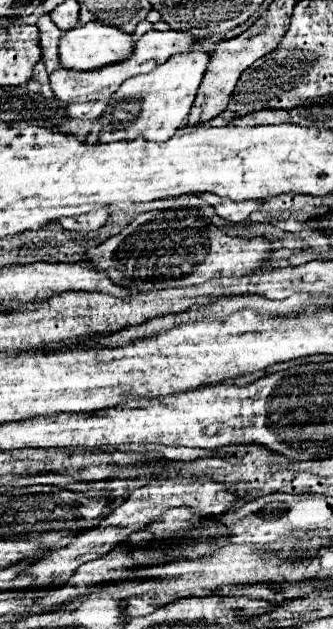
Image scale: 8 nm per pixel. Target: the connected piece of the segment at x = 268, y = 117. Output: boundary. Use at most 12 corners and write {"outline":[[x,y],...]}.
{"outline":[[288,111],[250,113],[246,125],[286,123]]}

